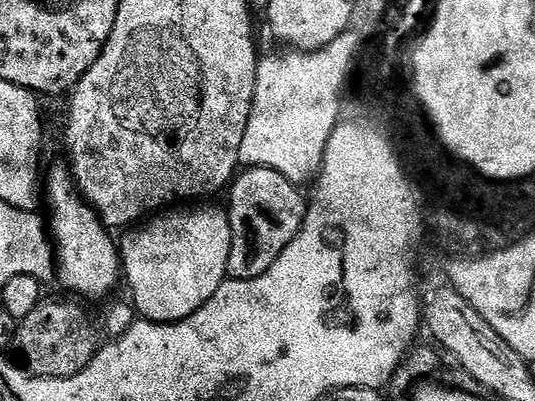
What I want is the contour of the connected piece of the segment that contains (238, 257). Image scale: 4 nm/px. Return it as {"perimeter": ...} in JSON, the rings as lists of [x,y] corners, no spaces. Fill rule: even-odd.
{"perimeter":[[[262,166],[242,169],[234,177],[227,190],[227,213],[233,237],[229,278],[251,280],[263,276],[281,258],[283,248],[295,240],[307,213],[306,195],[304,198],[297,190],[300,189],[287,176]]]}

